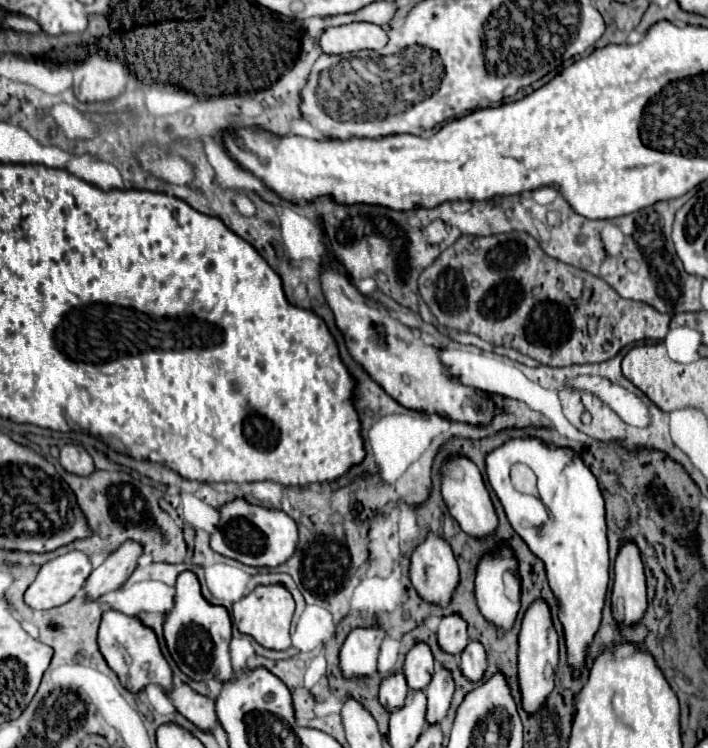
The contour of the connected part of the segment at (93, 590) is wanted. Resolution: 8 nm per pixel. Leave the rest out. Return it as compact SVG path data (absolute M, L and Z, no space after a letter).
M124 541L98 569L94 569L86 581L86 593L90 599L98 599L108 591L114 591L126 583L136 569L142 555L142 545L136 541Z

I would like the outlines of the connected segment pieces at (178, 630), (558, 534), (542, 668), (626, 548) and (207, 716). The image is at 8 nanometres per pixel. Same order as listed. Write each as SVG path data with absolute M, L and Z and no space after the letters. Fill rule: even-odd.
M182 571L176 581L178 581L178 587L174 595L174 605L168 611L164 621L164 639L174 661L194 681L208 679L212 675L218 681L230 679L234 669L230 665L230 651L228 651L228 643L232 635L228 611L204 599L198 577L192 571Z
M522 437L522 439L510 439L502 443L500 447L492 449L486 455L486 475L488 481L498 495L506 517L514 531L528 543L534 555L538 555L548 573L550 587L554 595L558 597L558 617L564 627L566 635L566 647L568 647L568 663L574 669L574 673L580 673L584 667L584 657L586 657L586 647L590 645L594 633L598 631L600 617L602 617L602 607L606 599L606 589L608 589L608 541L606 541L606 519L604 519L604 497L598 487L596 477L588 469L588 465L582 461L578 453L574 453L570 447L548 447L536 437ZM514 463L526 463L538 477L538 495L524 495L518 493L512 483L510 483L510 467Z
M536 599L524 613L518 635L518 679L522 691L522 705L528 713L538 711L554 687L554 669L558 665L558 633L552 623L550 607L544 599Z
M624 541L614 561L612 613L620 623L638 623L646 611L646 575L640 549L634 541Z
M186 683L174 685L174 689L168 691L166 695L172 701L172 705L182 715L186 715L194 725L198 725L204 731L212 731L212 725L216 721L216 709L214 709L214 701L210 697L196 693Z

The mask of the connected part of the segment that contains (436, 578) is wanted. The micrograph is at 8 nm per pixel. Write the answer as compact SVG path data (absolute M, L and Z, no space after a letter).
M428 533L410 555L410 579L422 599L448 605L458 585L458 565L446 539Z

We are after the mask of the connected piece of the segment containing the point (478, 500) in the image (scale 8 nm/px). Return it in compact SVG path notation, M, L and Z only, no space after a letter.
M454 455L454 457L446 457L442 467L440 467L440 475L442 475L442 497L444 503L450 511L450 515L460 523L460 527L472 535L472 537L486 537L490 533L496 531L498 527L498 517L494 513L488 489L484 485L484 479L478 471L478 467L464 455Z

